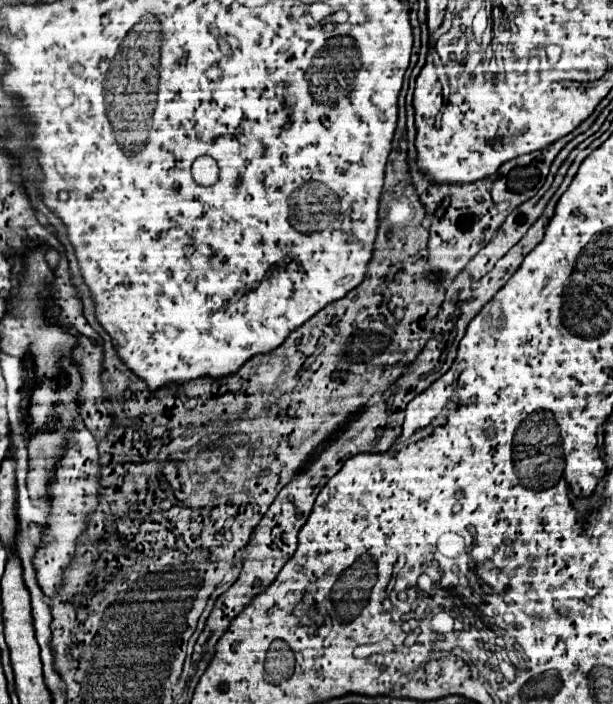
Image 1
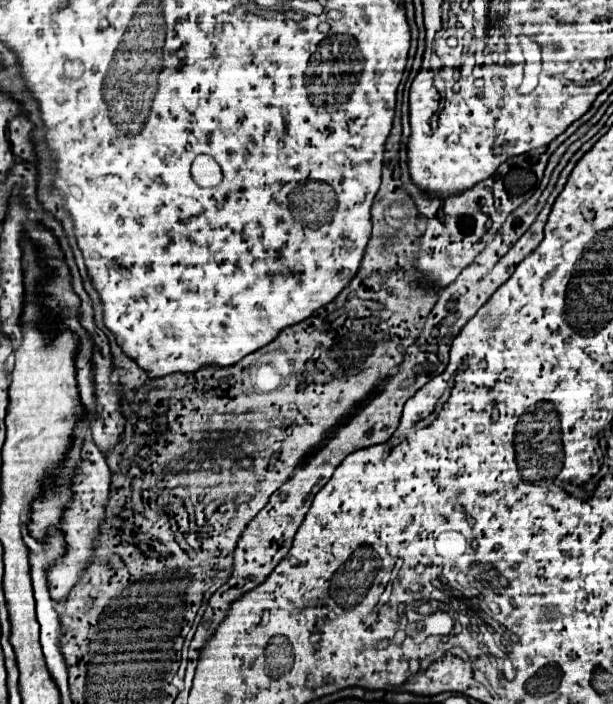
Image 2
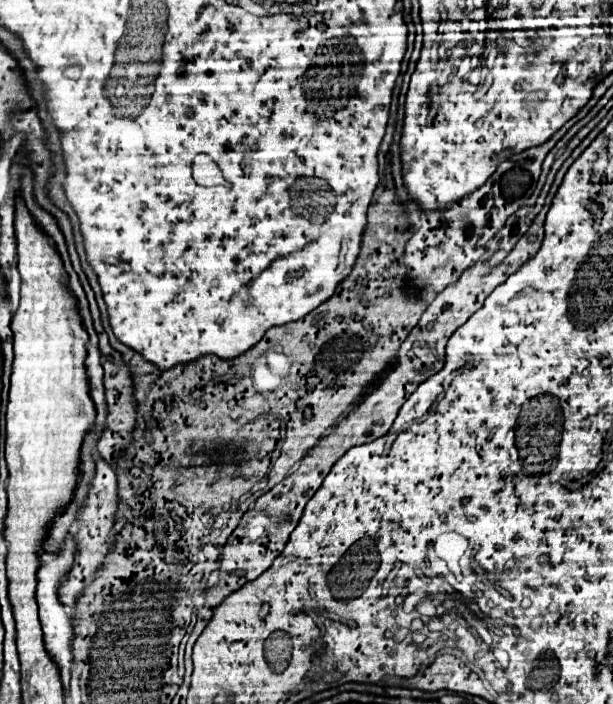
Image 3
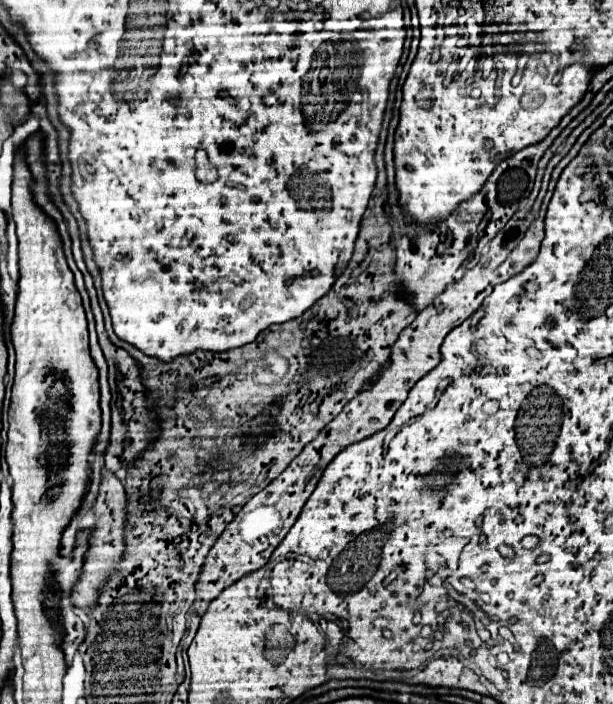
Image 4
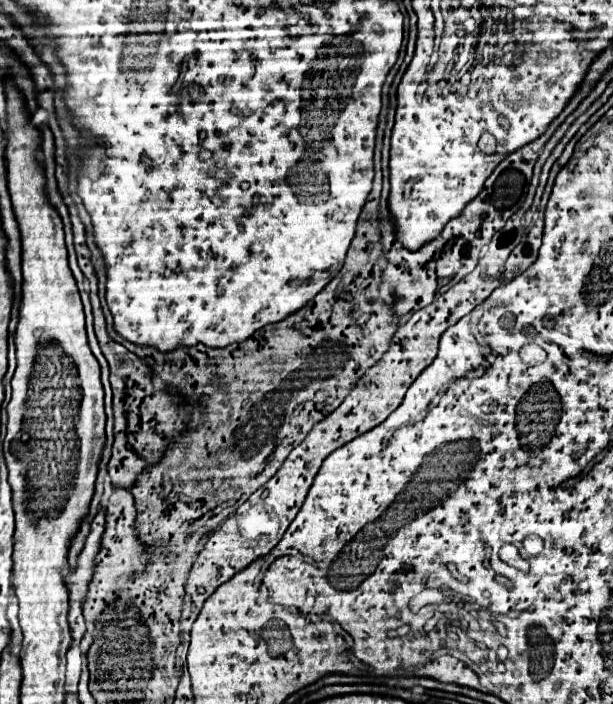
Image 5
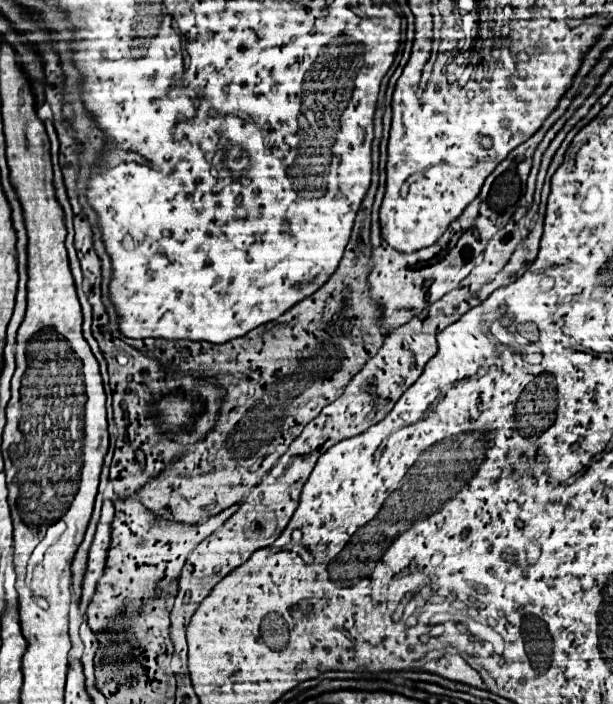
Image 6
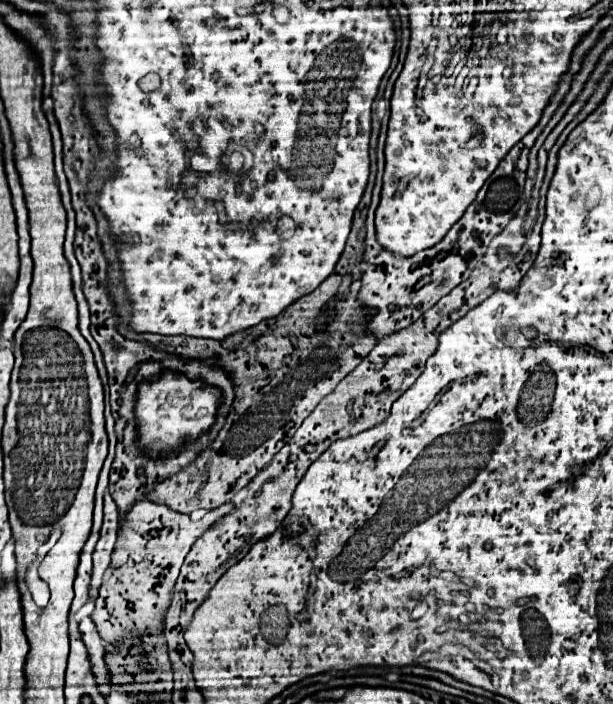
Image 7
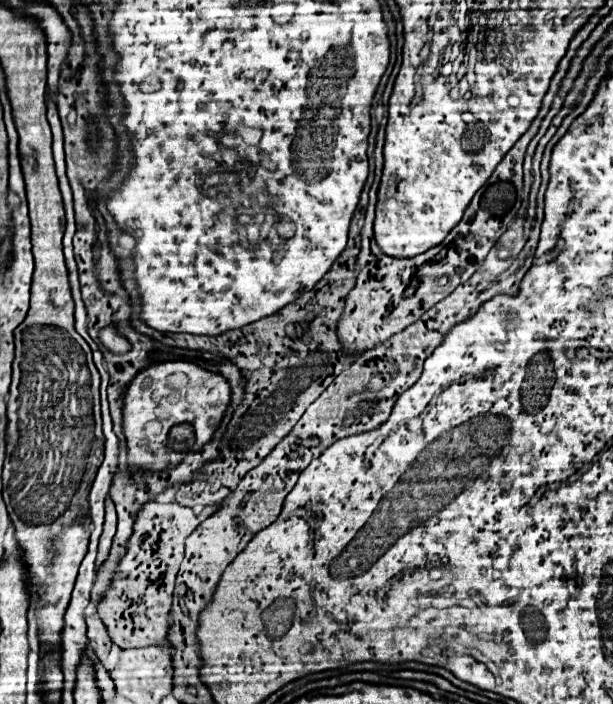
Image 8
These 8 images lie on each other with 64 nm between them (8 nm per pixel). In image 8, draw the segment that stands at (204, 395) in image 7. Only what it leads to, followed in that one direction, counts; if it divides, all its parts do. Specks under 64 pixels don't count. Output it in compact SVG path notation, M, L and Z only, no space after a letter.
M164 362L164 364L152 364L152 368L144 368L144 372L138 372L136 380L132 380L128 388L128 396L124 402L124 434L128 444L128 470L168 470L174 468L184 454L174 452L168 448L168 434L172 426L176 424L190 424L196 432L196 450L200 450L218 428L226 408L230 402L230 388L224 376L216 376L204 368L200 368L194 362Z

